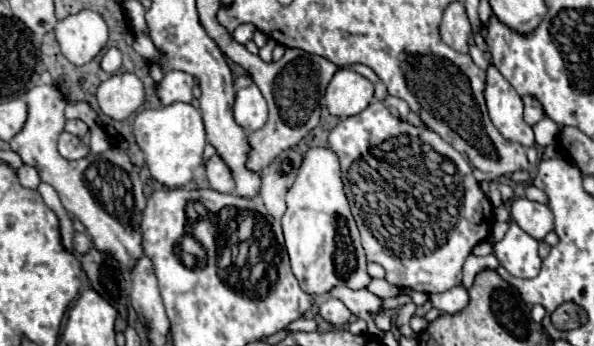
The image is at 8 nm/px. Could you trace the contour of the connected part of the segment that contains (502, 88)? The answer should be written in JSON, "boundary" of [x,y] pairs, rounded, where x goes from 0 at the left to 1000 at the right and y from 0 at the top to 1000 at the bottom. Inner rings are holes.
{"boundary":[[[828,182],[818,199],[815,286],[822,332],[848,402],[869,408],[882,425],[899,419],[896,367],[879,344],[882,303],[875,275],[869,269],[869,257],[862,257],[862,246],[842,217],[842,205]]]}

